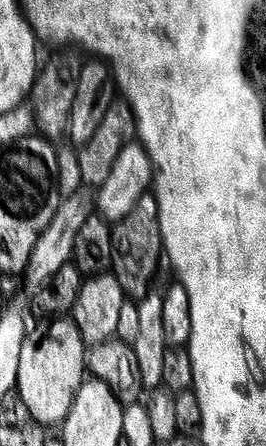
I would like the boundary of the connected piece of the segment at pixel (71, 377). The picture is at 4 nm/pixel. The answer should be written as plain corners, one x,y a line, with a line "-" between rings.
59,316
46,325
40,334
32,333
23,343
17,393
32,419
44,428
52,428
67,421
73,400
88,377
89,347
81,340
81,332
70,317

